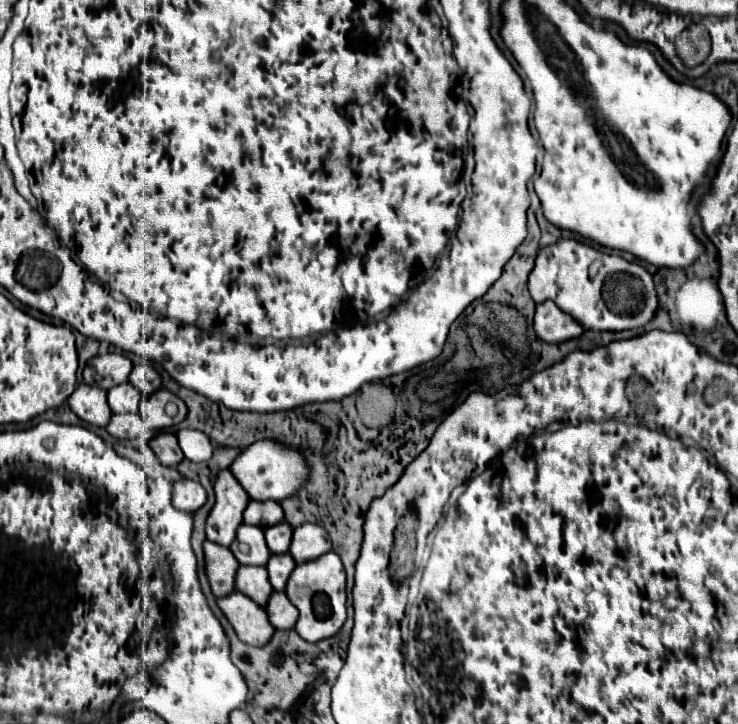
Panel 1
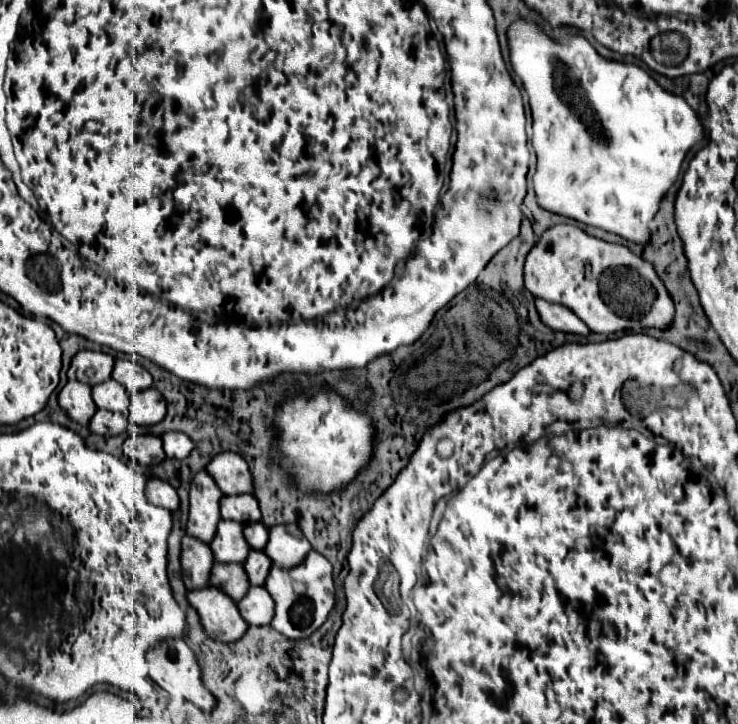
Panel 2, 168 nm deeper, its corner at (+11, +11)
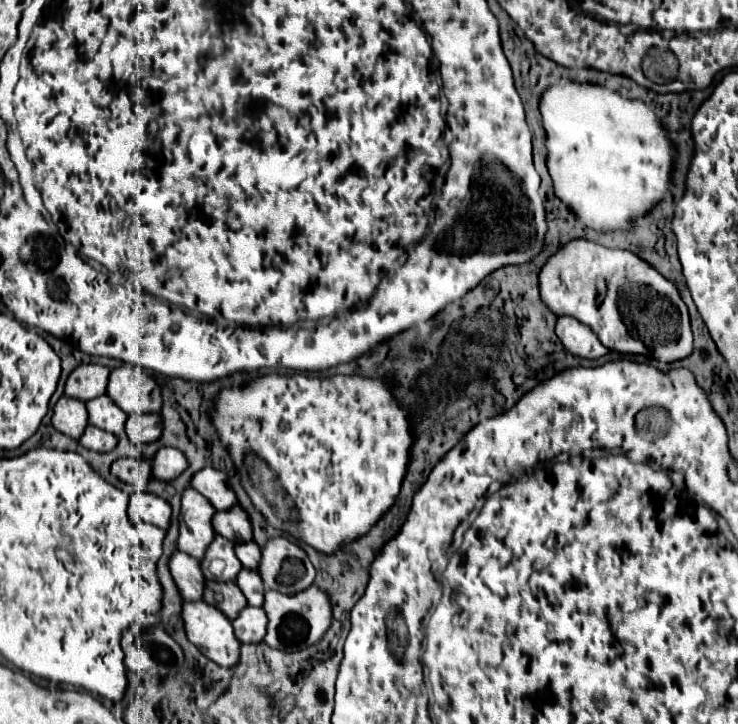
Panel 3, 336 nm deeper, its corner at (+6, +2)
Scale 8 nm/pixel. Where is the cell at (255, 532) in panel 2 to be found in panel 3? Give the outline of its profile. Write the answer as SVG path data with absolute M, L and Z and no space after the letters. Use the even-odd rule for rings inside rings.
M249 541L245 545L235 545L235 553L245 569L251 569L251 571L257 569L257 565L261 561L261 549L253 541Z

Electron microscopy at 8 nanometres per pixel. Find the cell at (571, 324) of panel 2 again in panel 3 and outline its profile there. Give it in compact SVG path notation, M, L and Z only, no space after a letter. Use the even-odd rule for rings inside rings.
M559 317L557 321L557 337L561 339L563 347L581 357L581 359L599 359L609 353L607 347L597 339L597 335L573 317Z

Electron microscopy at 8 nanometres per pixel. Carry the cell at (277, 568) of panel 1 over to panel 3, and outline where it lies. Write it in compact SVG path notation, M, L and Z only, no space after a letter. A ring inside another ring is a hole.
M243 569L239 575L237 575L237 587L241 589L241 593L245 595L247 599L247 605L251 607L261 607L261 601L263 601L263 585L261 585L261 577L257 577L255 571L249 571L249 569Z

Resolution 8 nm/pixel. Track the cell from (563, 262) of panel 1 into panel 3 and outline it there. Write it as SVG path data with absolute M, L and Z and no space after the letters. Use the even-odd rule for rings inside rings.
M573 239L545 263L539 273L539 285L541 299L549 305L553 313L557 313L559 317L569 315L589 325L593 333L597 333L599 341L611 351L623 355L643 355L647 359L657 361L659 365L681 361L693 351L689 313L677 287L631 251L607 249L587 239Z

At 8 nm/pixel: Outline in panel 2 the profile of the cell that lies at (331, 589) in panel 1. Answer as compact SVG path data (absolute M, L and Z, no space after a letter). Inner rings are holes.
M312 550L296 568L280 568L274 566L266 578L264 588L276 602L276 614L272 620L272 628L280 634L302 640L312 636L328 618L328 612L334 608L334 580L332 580L332 564L326 556Z

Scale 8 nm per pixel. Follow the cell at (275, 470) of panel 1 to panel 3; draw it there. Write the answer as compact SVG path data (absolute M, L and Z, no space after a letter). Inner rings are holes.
M203 467L191 477L191 487L201 493L215 511L225 511L237 503L235 493L227 485L227 475L213 467Z

